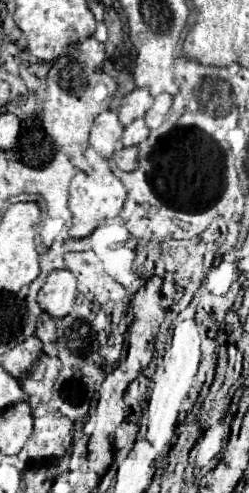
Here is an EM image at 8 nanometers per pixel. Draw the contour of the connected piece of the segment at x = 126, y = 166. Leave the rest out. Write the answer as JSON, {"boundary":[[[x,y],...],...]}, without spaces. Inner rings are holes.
{"boundary":[[[128,147],[128,149],[122,149],[114,155],[114,161],[118,165],[118,169],[122,171],[134,171],[136,163],[138,163],[138,147]]]}

